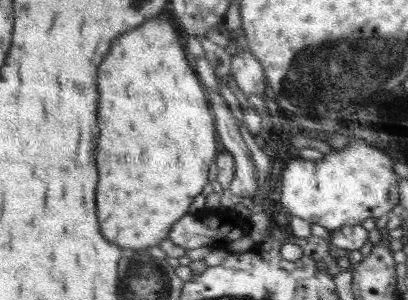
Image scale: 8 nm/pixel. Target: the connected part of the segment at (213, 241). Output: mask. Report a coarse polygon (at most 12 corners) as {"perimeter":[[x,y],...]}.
{"perimeter":[[204,209],[178,219],[167,239],[185,250],[248,240],[249,217]]}

